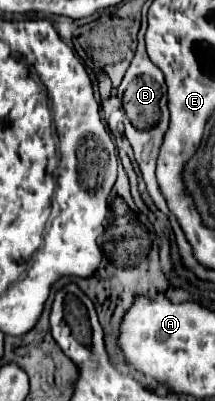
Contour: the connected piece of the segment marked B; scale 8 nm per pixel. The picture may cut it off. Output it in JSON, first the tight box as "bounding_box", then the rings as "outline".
{"bounding_box":[119,41,169,217],"outline":[[[143,41],[139,43],[135,57],[123,77],[123,83],[119,85],[119,93],[121,93],[121,103],[125,109],[125,117],[127,117],[127,125],[125,125],[125,135],[135,151],[135,159],[141,167],[143,179],[147,183],[147,191],[153,197],[155,205],[169,217],[169,207],[167,201],[159,189],[159,183],[155,179],[155,167],[157,167],[157,155],[159,149],[163,145],[163,137],[167,133],[169,127],[169,109],[167,109],[167,85],[163,79],[161,69],[147,57],[145,53],[145,45]]]}

